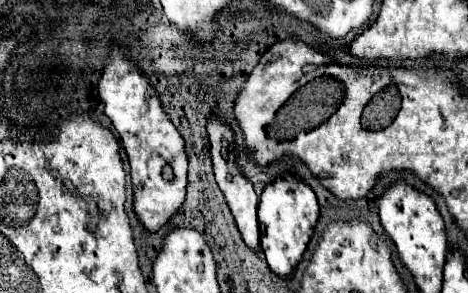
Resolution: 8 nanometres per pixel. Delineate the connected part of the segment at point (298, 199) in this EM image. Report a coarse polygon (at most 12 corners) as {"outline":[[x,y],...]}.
{"outline":[[296,175],[276,177],[258,203],[260,245],[290,275],[320,209]]}

